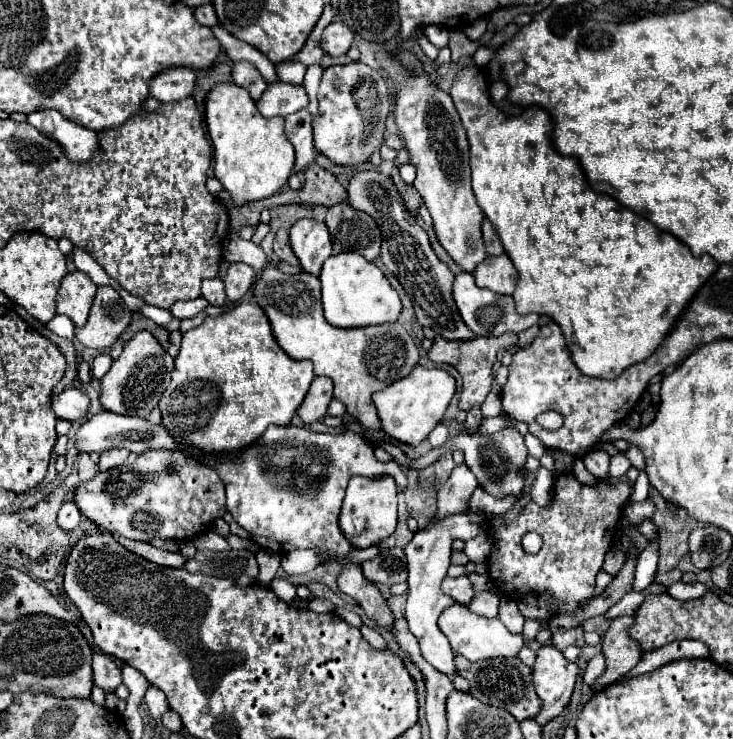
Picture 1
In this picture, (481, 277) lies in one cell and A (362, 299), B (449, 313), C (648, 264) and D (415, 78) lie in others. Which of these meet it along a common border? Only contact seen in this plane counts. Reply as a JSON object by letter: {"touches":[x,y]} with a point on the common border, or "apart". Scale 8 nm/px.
{"A":"apart","B":"apart","C":{"touches":[514,268]},"D":{"touches":[478,263]}}

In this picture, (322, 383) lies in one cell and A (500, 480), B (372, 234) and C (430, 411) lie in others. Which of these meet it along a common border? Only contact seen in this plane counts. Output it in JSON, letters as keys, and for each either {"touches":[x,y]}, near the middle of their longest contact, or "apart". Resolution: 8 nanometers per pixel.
{"A":"apart","B":"apart","C":"apart"}

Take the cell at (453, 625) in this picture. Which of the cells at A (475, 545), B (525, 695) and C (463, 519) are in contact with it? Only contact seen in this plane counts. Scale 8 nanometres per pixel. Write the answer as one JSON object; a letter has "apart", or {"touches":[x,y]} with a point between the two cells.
{"A":"apart","B":{"touches":[484,658]},"C":{"touches":[442,631]}}

